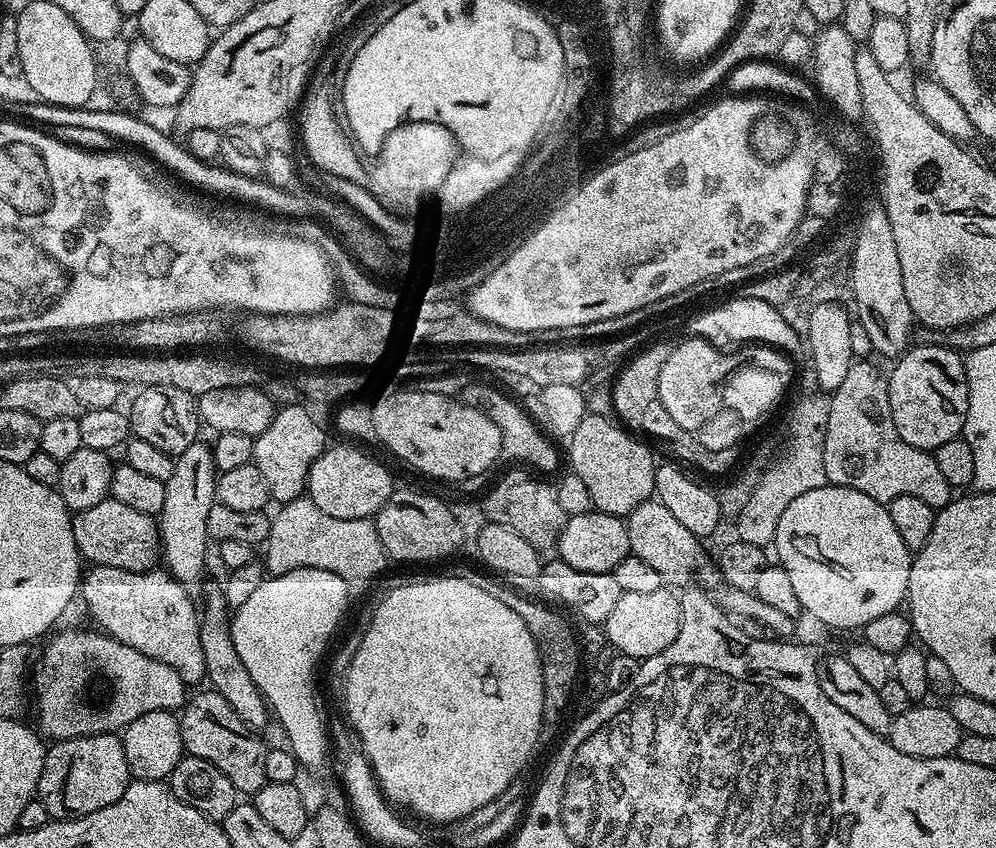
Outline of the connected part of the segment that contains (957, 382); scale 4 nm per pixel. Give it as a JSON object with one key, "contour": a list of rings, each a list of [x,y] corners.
{"contour":[[[940,344],[909,347],[895,361],[888,377],[888,401],[894,426],[910,446],[932,452],[938,446],[957,439],[964,431],[968,405],[968,379],[959,351]]]}

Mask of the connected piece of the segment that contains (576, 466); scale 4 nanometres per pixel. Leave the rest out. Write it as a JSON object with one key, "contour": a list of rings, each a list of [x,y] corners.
{"contour":[[[585,415],[580,425],[570,433],[572,445],[568,448],[568,456],[572,459],[571,471],[578,478],[582,478],[586,490],[590,490],[593,509],[597,512],[605,512],[611,516],[624,518],[642,502],[653,499],[657,461],[652,460],[652,452],[643,444],[643,442],[645,443],[643,439],[640,441],[635,440],[632,436],[627,436],[623,432],[625,429],[619,423],[616,424],[611,424],[604,416]]]}

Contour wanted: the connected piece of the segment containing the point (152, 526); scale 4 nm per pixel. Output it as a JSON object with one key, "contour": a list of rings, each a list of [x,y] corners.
{"contour":[[[109,498],[75,513],[72,517],[72,533],[81,557],[87,563],[89,560],[92,566],[151,572],[162,560],[159,523],[153,517],[142,514],[142,510],[126,506],[126,502]]]}

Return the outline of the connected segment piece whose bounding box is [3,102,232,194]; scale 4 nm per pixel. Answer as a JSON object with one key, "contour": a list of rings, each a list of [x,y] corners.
{"contour":[[[8,102],[3,105],[3,115],[7,119],[15,120],[18,124],[39,126],[44,130],[60,130],[56,128],[81,128],[84,132],[101,132],[112,140],[121,140],[124,144],[133,144],[141,148],[148,156],[153,156],[168,172],[173,172],[184,184],[189,184],[192,190],[202,194],[202,186],[206,186],[206,194],[214,186],[218,190],[226,190],[226,174],[231,174],[230,169],[223,166],[214,167],[207,160],[199,160],[188,151],[180,140],[176,141],[167,136],[160,128],[155,128],[148,120],[135,120],[135,115],[111,110],[93,110],[88,106],[78,108],[60,108],[57,104],[32,102],[36,104],[22,104],[23,102]]]}

